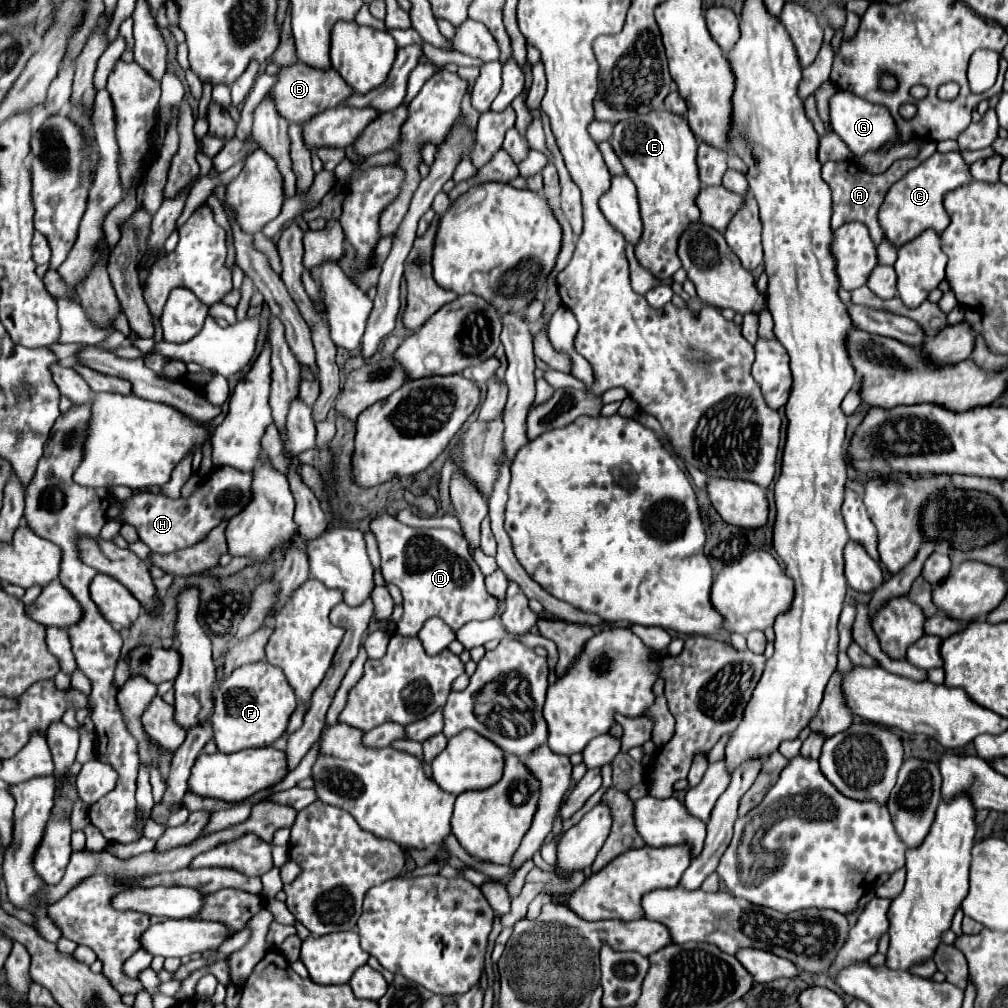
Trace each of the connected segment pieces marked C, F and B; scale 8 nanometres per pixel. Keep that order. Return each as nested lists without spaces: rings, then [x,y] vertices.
[[[935,152],[929,160],[925,160],[925,164],[919,164],[917,168],[913,168],[913,172],[907,172],[897,184],[889,188],[879,210],[879,222],[885,230],[887,240],[891,240],[895,246],[901,246],[919,236],[925,228],[935,228],[941,234],[943,228],[949,224],[949,214],[943,206],[945,194],[971,182],[973,176],[969,176],[969,164],[959,152]]]
[[[265,660],[235,668],[215,692],[211,724],[215,732],[213,740],[219,752],[231,754],[243,748],[271,746],[285,734],[287,720],[295,706],[297,706],[295,692],[291,684],[285,680],[285,674],[281,672],[281,668]]]
[[[295,62],[295,64],[279,70],[277,82],[269,94],[275,102],[275,110],[279,112],[279,116],[287,118],[289,124],[305,124],[317,112],[323,112],[327,108],[335,108],[341,102],[345,102],[347,96],[351,96],[351,92],[353,90],[349,88],[349,84],[345,84],[345,80],[341,80],[341,76],[333,68],[331,70],[317,70],[317,68],[311,68],[303,62]]]

